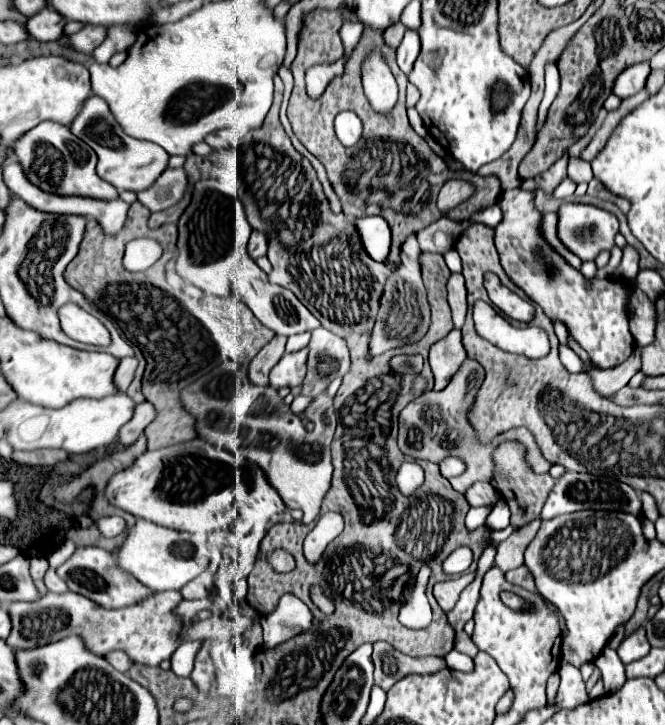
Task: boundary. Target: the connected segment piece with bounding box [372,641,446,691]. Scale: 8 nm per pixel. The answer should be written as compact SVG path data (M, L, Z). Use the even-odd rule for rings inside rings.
M386 641L374 643L372 659L376 663L376 681L388 691L396 681L406 677L408 673L436 673L446 667L446 661L440 657L408 657L394 647L388 647Z

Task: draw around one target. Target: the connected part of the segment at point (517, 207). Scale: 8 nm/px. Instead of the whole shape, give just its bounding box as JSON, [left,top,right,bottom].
[496,189,636,367]

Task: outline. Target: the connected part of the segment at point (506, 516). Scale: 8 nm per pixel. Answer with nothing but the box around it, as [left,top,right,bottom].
[488,503,511,529]

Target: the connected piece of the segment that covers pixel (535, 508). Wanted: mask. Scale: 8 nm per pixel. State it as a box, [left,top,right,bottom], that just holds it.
[490,441,554,529]

